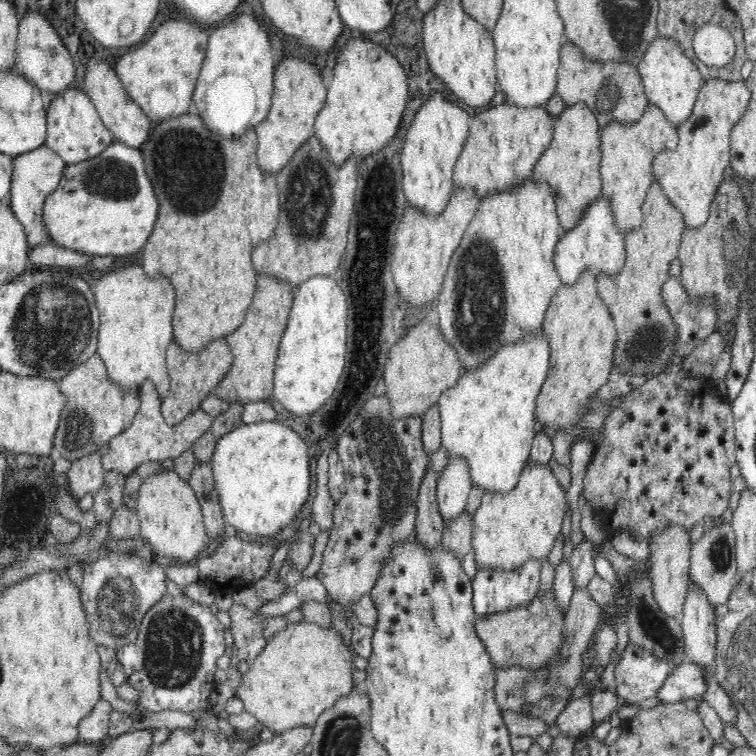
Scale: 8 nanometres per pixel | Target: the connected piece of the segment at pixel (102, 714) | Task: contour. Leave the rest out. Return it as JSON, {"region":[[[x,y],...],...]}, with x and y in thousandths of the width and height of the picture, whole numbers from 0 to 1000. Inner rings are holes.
{"region":[[[130,925],[127,934],[106,952],[103,976],[122,987],[138,987],[143,981],[143,960],[151,939],[146,930]]]}

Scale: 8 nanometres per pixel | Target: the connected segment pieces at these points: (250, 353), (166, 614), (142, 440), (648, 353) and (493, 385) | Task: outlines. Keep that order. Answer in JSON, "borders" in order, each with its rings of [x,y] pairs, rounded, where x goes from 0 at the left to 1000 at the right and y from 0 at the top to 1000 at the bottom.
{"borders":[[[[349,362],[341,365],[336,399],[325,415],[323,429],[312,439],[302,442],[302,447],[298,446],[308,470],[308,479],[296,500],[283,513],[283,520],[291,529],[323,536],[328,532],[354,529],[360,524],[366,463],[388,405],[388,388],[389,381],[380,370],[370,370],[365,364],[362,368],[354,368]]],[[[243,784],[231,791],[220,786],[204,798],[190,812],[181,844],[153,860],[155,876],[165,889],[165,902],[185,915],[181,925],[184,934],[194,942],[237,939],[250,946],[257,939],[274,939],[274,927],[287,907],[283,898],[283,892],[288,889],[286,873],[299,862],[296,833],[296,824],[288,820],[283,804],[254,795]]],[[[193,500],[187,507],[187,513],[183,517],[187,526],[185,540],[168,569],[153,574],[144,587],[134,597],[134,611],[136,622],[155,622],[164,630],[172,630],[179,624],[180,619],[190,611],[216,611],[222,606],[235,606],[241,603],[246,595],[254,593],[254,587],[270,577],[270,573],[279,566],[282,553],[278,548],[272,548],[265,538],[251,545],[246,553],[238,560],[225,562],[217,557],[217,550],[213,548],[213,528],[208,520],[205,507],[198,500]]],[[[870,239],[858,243],[857,257],[851,267],[851,288],[844,300],[833,300],[827,313],[827,347],[821,357],[813,361],[788,362],[790,384],[794,396],[804,406],[812,423],[817,450],[811,474],[811,484],[817,484],[825,495],[851,495],[857,501],[878,493],[878,487],[893,471],[892,452],[894,452],[892,427],[876,398],[876,380],[886,368],[886,347],[896,340],[899,317],[906,303],[905,284],[897,274],[882,261],[881,253]]],[[[718,434],[712,439],[704,439],[704,442],[693,442],[690,451],[667,458],[663,463],[659,463],[653,468],[652,474],[642,478],[640,481],[635,481],[632,487],[622,487],[622,489],[610,489],[610,495],[604,501],[604,505],[599,511],[590,512],[583,519],[583,524],[578,532],[578,538],[582,545],[583,557],[583,589],[593,601],[593,607],[598,602],[616,602],[618,611],[622,612],[623,620],[623,638],[630,643],[636,643],[638,648],[659,647],[659,649],[675,649],[684,640],[684,634],[688,632],[689,619],[693,618],[694,608],[701,607],[701,598],[704,590],[704,582],[708,577],[706,566],[709,566],[709,558],[706,558],[708,537],[710,533],[712,521],[714,521],[714,513],[718,511],[722,497],[725,497],[726,489],[726,474],[728,474],[728,456],[725,456],[724,440]]]]}

